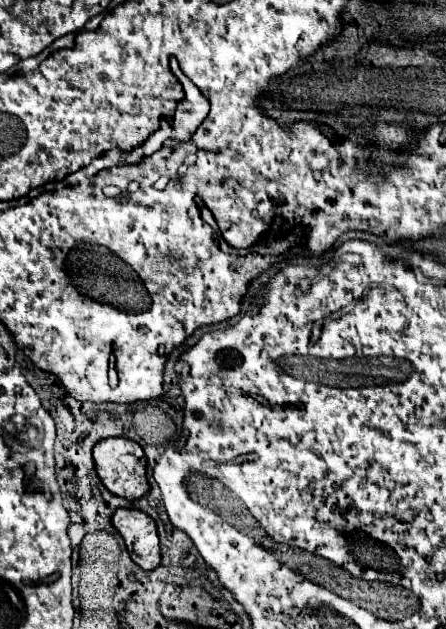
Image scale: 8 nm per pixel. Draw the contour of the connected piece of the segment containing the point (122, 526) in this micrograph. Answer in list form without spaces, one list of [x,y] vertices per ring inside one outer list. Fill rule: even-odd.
[[[116,508],[112,524],[120,532],[130,552],[130,558],[144,570],[154,570],[160,564],[160,546],[154,520],[136,508]]]

